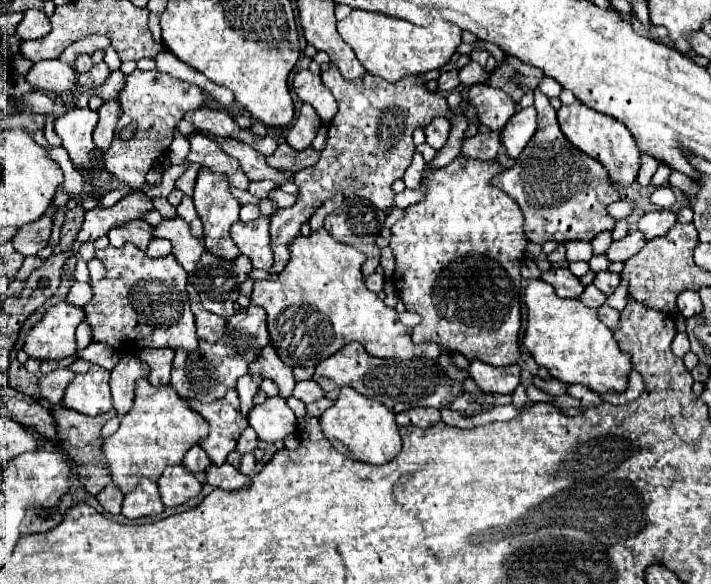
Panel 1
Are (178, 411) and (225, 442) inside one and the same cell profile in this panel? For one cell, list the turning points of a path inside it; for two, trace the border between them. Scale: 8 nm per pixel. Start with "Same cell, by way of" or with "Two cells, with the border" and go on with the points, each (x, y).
Two cells, with the border (186, 399), (190, 409), (201, 414), (209, 425), (209, 433), (198, 445)

